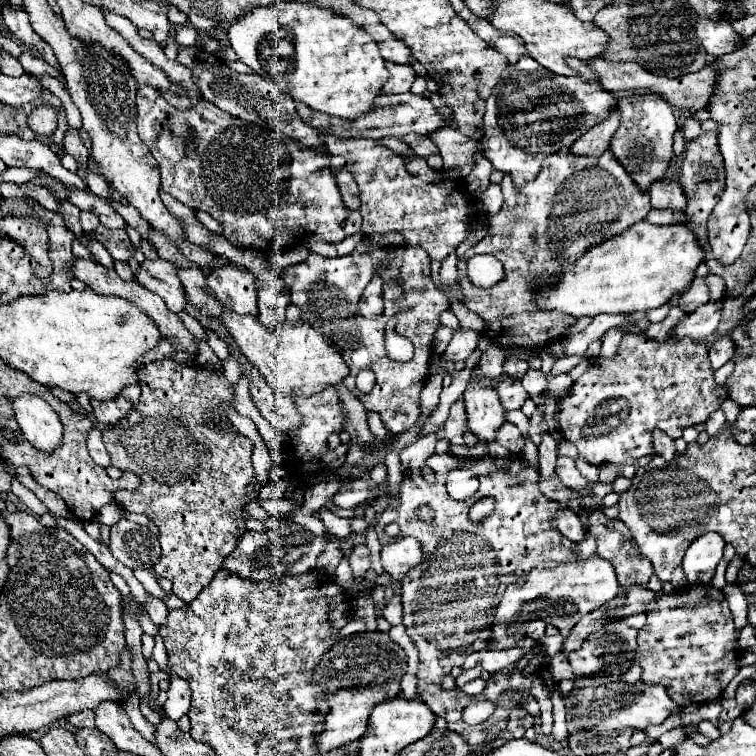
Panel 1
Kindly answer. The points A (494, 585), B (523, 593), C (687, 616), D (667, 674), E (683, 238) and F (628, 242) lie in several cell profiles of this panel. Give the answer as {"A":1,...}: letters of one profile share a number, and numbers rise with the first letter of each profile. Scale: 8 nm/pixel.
{"A":1,"B":2,"C":3,"D":3,"E":4,"F":4}

